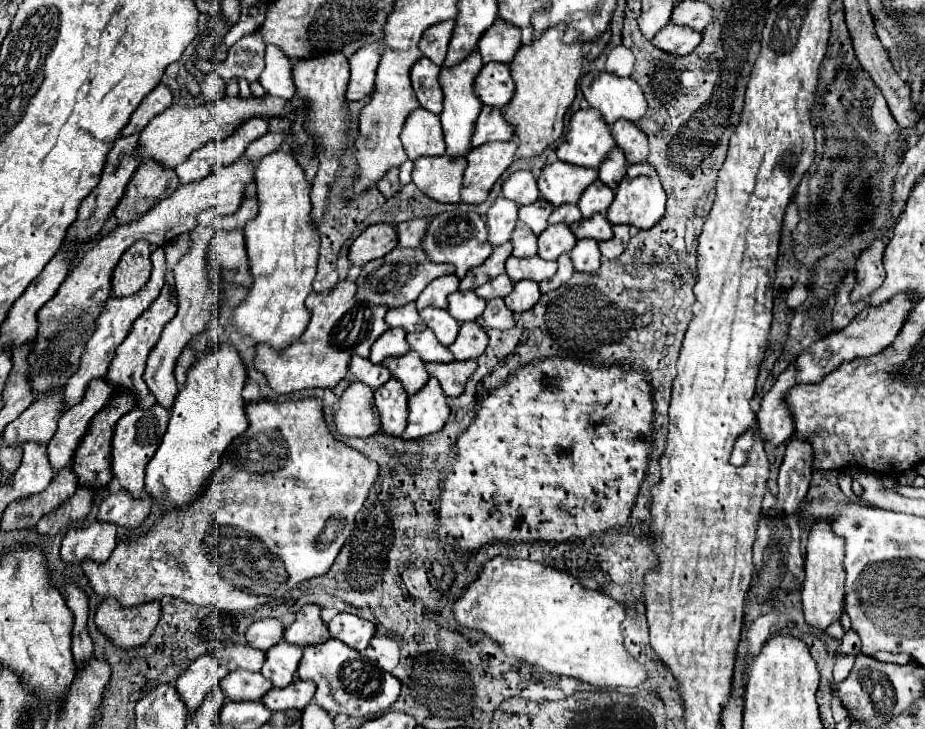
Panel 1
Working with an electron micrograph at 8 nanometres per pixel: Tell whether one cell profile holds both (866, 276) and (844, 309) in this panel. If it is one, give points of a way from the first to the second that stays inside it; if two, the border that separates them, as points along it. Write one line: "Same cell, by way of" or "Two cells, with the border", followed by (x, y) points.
Two cells, with the border (853, 271), (856, 273), (856, 281), (850, 294), (850, 300), (854, 304), (862, 300), (867, 301)

